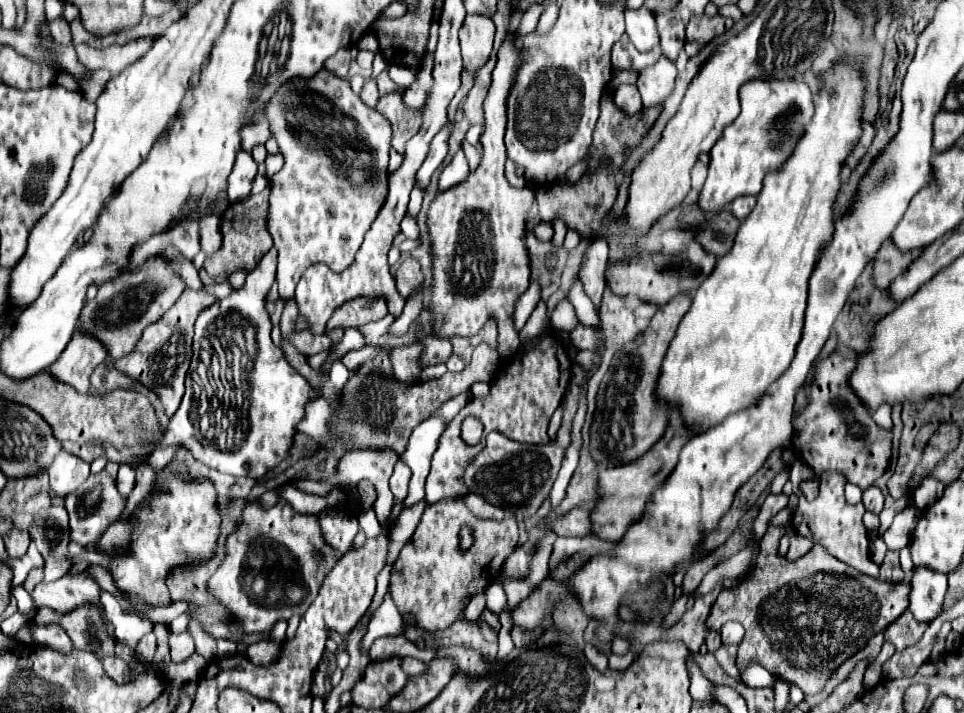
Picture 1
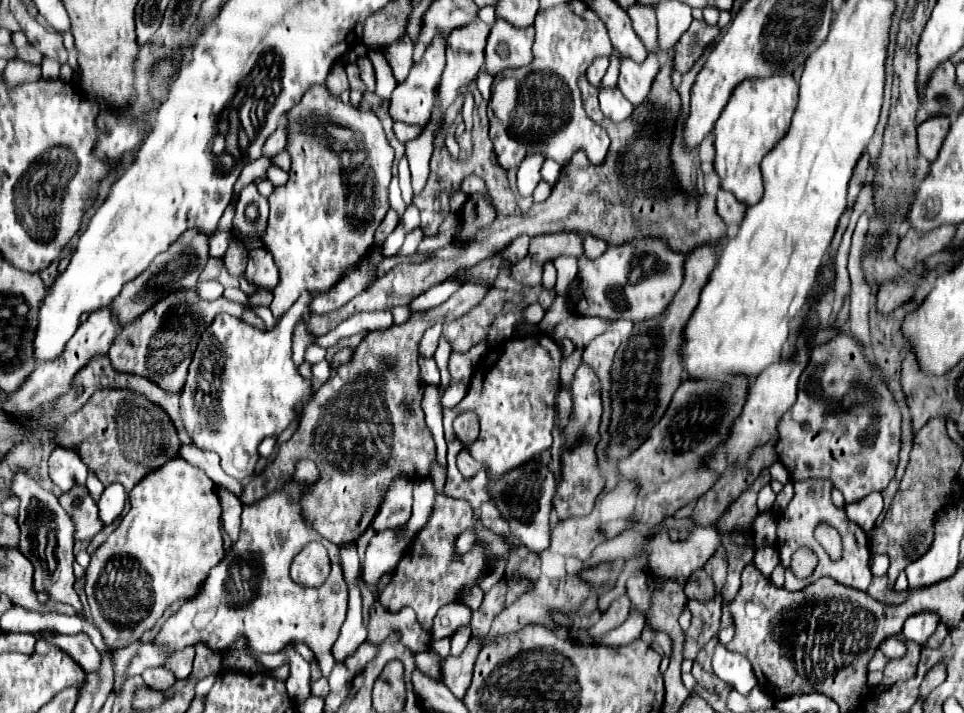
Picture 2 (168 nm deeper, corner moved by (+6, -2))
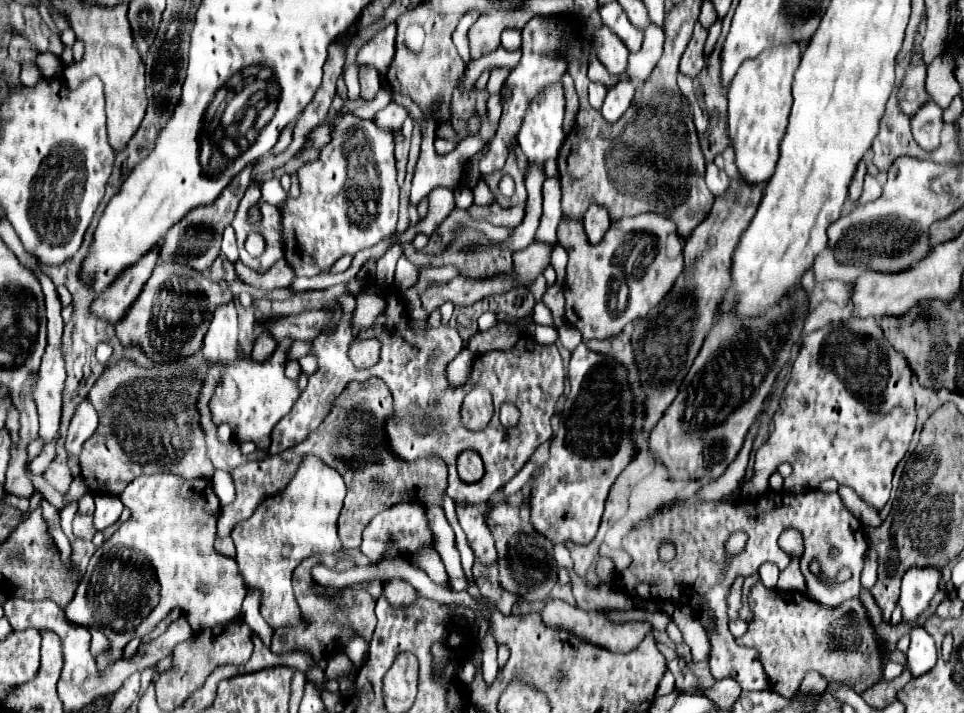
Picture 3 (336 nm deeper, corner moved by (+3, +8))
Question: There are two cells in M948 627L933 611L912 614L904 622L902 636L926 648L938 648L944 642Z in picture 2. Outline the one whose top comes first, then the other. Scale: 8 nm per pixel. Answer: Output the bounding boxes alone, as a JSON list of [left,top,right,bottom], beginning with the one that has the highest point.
[[902,611,941,646],[923,621,948,648]]

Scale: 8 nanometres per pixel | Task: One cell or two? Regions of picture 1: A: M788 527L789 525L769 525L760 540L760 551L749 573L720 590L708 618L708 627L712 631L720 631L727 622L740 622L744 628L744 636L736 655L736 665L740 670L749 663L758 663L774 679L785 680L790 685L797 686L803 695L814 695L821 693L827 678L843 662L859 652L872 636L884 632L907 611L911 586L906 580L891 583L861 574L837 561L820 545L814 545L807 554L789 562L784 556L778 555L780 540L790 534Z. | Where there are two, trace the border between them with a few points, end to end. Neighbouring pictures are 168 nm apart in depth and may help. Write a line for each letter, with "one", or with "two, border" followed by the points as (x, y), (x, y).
A: one

